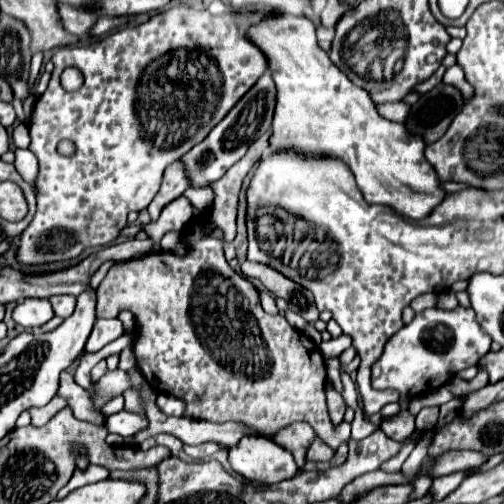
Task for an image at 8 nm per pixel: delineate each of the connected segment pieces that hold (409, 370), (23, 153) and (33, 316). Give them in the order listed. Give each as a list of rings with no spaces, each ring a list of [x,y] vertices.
[[[428,308],[416,314],[410,324],[386,342],[382,356],[372,364],[372,388],[398,390],[400,404],[408,404],[412,398],[444,386],[452,376],[456,376],[458,370],[476,366],[478,360],[490,350],[490,344],[492,340],[478,328],[472,308]]]
[[[26,148],[26,150],[16,150],[16,162],[14,162],[18,174],[30,184],[36,186],[36,176],[38,176],[38,158]]]
[[[34,298],[18,302],[18,306],[14,308],[14,314],[12,314],[14,322],[20,324],[20,326],[24,326],[24,328],[42,326],[52,316],[54,316],[54,312],[52,312],[50,302],[48,300],[34,300]]]

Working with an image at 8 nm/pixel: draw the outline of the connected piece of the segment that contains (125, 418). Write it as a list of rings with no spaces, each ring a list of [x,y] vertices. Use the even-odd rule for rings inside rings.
[[[122,410],[118,414],[112,414],[104,420],[104,426],[106,426],[108,432],[116,432],[116,434],[122,434],[126,438],[132,436],[134,432],[146,428],[146,424],[148,424],[146,418],[142,418],[138,414],[132,414],[132,412],[126,412],[126,410]]]

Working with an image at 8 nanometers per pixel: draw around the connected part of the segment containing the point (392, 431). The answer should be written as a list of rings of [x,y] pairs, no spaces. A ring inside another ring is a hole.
[[[401,409],[396,415],[382,419],[380,429],[394,440],[404,440],[414,432],[416,428],[416,416],[411,414],[407,409]]]

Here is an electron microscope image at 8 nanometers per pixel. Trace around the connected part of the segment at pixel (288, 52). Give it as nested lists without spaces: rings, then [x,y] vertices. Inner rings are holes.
[[[282,12],[272,20],[266,20],[250,28],[248,36],[266,54],[278,88],[276,112],[274,112],[272,136],[270,136],[272,152],[292,150],[298,154],[302,152],[304,156],[336,156],[350,168],[368,204],[390,206],[394,208],[396,214],[410,220],[424,220],[426,216],[432,214],[432,210],[438,204],[442,204],[446,192],[440,188],[440,178],[424,156],[426,142],[422,140],[422,136],[414,136],[400,122],[386,120],[378,114],[370,94],[354,86],[350,78],[344,72],[340,72],[338,66],[332,64],[328,54],[318,46],[316,28],[306,16],[292,16]]]

